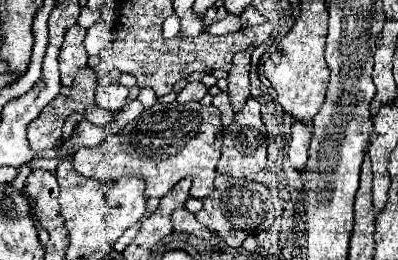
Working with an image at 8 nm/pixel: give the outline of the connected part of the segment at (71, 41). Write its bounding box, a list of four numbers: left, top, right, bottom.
[58,23,88,87]

